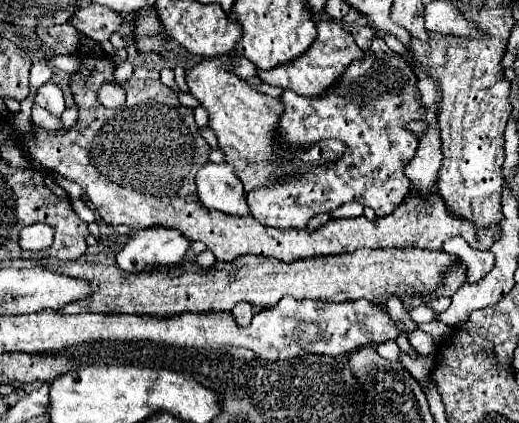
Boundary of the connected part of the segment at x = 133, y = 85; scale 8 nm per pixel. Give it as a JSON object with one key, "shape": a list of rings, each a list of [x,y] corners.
{"shape":[[[84,53],[78,71],[70,75],[70,91],[78,105],[76,125],[56,133],[34,127],[36,137],[24,143],[24,153],[78,183],[108,225],[128,225],[132,229],[172,227],[188,241],[202,241],[218,261],[232,261],[246,253],[276,257],[288,263],[306,257],[352,253],[362,247],[442,249],[442,243],[456,235],[464,237],[474,249],[488,251],[492,243],[500,239],[500,227],[474,229],[472,223],[448,215],[438,195],[432,199],[416,199],[416,195],[410,193],[406,201],[386,217],[376,217],[374,221],[368,221],[364,215],[354,219],[330,219],[330,223],[316,233],[308,233],[306,229],[280,231],[262,225],[252,215],[226,215],[208,209],[196,195],[194,177],[198,169],[208,163],[210,145],[198,133],[194,111],[184,107],[176,93],[160,83],[160,71],[148,65],[136,65],[130,79],[122,83],[126,89],[126,103],[118,109],[104,109],[96,95],[102,83],[114,81],[114,69],[116,63],[108,53]]]}

